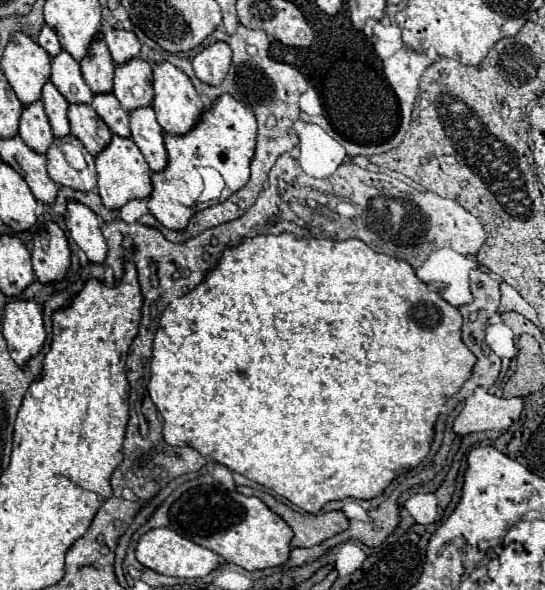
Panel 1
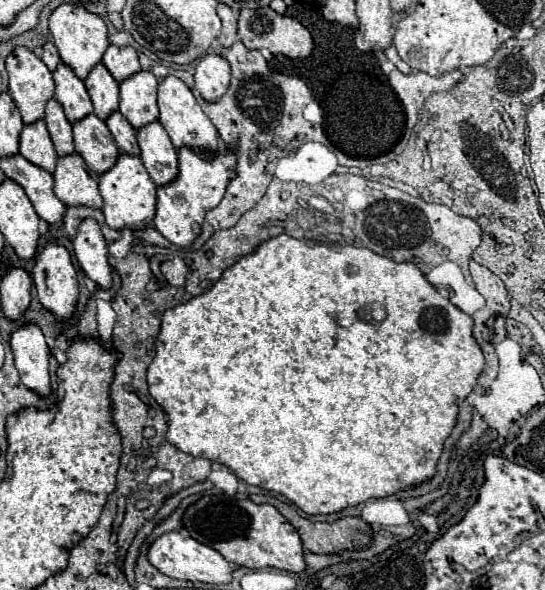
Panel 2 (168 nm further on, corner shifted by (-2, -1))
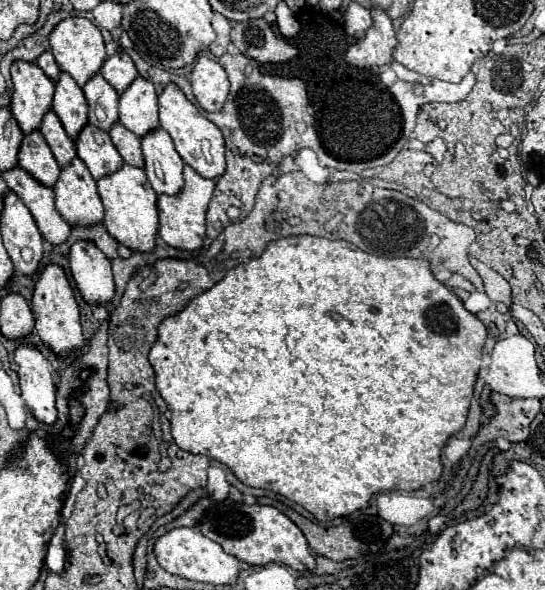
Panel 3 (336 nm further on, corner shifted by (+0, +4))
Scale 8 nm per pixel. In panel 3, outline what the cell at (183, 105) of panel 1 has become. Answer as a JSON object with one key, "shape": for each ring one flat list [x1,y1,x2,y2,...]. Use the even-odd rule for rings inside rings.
{"shape":[[170,83,158,97,160,103,160,127,166,129,176,145,176,151,184,159,186,165,190,165,198,175,206,179,218,179,226,171,226,159,224,159,224,137,220,129,208,121,200,111,184,97,184,93]]}

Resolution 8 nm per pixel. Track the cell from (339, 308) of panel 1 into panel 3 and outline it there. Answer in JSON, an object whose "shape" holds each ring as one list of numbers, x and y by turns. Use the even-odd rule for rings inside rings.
{"shape":[[302,235,302,237,284,237,284,239,278,239,278,241,270,241,266,251,256,257,256,259,250,259,248,263,242,263,234,269,230,269,226,273,226,277,216,283,212,289,196,295,190,305,178,313,178,315,172,315,168,319,164,319,160,323,160,329,158,329,158,339,154,343,154,347,150,349,150,363,156,371,156,387,162,395,162,399,168,403,170,411,172,411,172,437,176,441,176,445,184,451,190,451,190,453,198,453,198,455,206,455,210,459,216,459,220,461,222,465,230,467,232,473,248,487,258,487,258,489,268,489,268,491,274,491,274,493,280,493,282,497,302,505,306,511,310,511,318,521,330,521,330,519,336,519,336,517,346,517,346,515,352,515,354,511,358,509,366,509,370,505,370,499,372,495,380,493,380,491,416,491,420,489,422,485,426,483,436,483,442,475,442,461,440,461,440,455,442,455,442,449,446,445,446,441,456,435,458,431,464,429,466,425,466,417,468,417,468,409,470,409,470,399,472,399,472,393,474,393,474,383,476,383,476,375,478,375,478,369,480,369,480,357,482,357,482,345,486,341,486,327,484,323,472,315,464,305,462,301,446,287,442,285,430,271,430,263,424,261,424,259,388,259,388,257,378,257,378,255,370,255,370,253,364,253,360,251,356,245,348,243,348,241,342,241,342,239,322,239,322,237,310,237,310,235]]}

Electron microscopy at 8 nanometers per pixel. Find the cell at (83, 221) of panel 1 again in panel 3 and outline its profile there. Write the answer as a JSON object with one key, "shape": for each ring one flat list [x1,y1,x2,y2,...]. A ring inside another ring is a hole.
{"shape":[[76,241,70,249,70,273,88,305,106,305,114,297,110,261,90,241]]}

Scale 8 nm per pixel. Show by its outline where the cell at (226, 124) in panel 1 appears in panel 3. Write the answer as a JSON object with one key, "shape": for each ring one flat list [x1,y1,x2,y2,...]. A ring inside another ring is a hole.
{"shape":[[184,167,184,187,178,195,160,195,158,213,160,213,160,237,166,245,182,251,196,251,202,247,206,237,206,209,214,193,214,181,200,177,192,167]]}

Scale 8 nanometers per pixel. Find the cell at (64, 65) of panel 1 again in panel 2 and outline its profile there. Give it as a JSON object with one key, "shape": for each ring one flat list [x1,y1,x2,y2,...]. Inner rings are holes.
{"shape":[[60,62,54,72,54,82,56,82,54,98,64,108,64,114,70,122,82,120,86,114,92,112,92,100,86,92,86,86,74,74,74,70,70,66]]}

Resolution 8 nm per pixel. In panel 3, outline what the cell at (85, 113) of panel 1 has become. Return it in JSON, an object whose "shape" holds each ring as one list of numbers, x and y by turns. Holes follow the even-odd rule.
{"shape":[[86,125,78,139,76,139,78,157,86,163,88,171,94,179,102,179,122,167,122,157,116,151,108,133,100,131,98,127]]}

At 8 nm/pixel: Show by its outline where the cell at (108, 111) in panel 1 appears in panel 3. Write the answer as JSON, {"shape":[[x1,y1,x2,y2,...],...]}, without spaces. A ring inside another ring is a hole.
{"shape":[[116,123,110,129,110,137,112,137,112,143,116,145,118,153,122,155,124,163,128,163,132,167,140,167,140,169,144,167,140,139,132,131,128,131,126,127,122,127,120,123]]}

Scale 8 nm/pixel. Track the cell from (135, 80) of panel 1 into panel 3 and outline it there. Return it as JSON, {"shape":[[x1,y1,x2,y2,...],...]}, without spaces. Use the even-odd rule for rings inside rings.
{"shape":[[138,77,120,95,120,123,138,137,158,127,158,97,152,81]]}

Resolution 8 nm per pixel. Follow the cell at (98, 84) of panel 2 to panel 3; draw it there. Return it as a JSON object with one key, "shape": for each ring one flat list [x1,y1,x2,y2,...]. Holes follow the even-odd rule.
{"shape":[[98,73,84,85,84,95,90,107,88,123,96,125,102,131,110,131,110,127,118,121,118,93,116,89]]}

